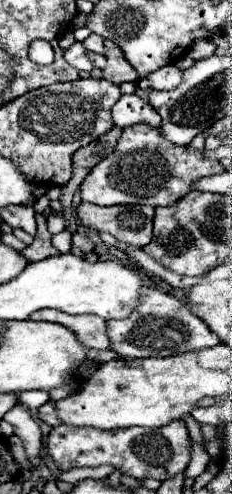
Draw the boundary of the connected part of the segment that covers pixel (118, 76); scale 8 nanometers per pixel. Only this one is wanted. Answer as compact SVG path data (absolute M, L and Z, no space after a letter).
M106 41L106 49L108 49L108 65L104 69L104 79L120 85L124 81L138 81L140 75L136 73L136 69L128 63L128 59L124 57L122 49L114 43L114 41Z

